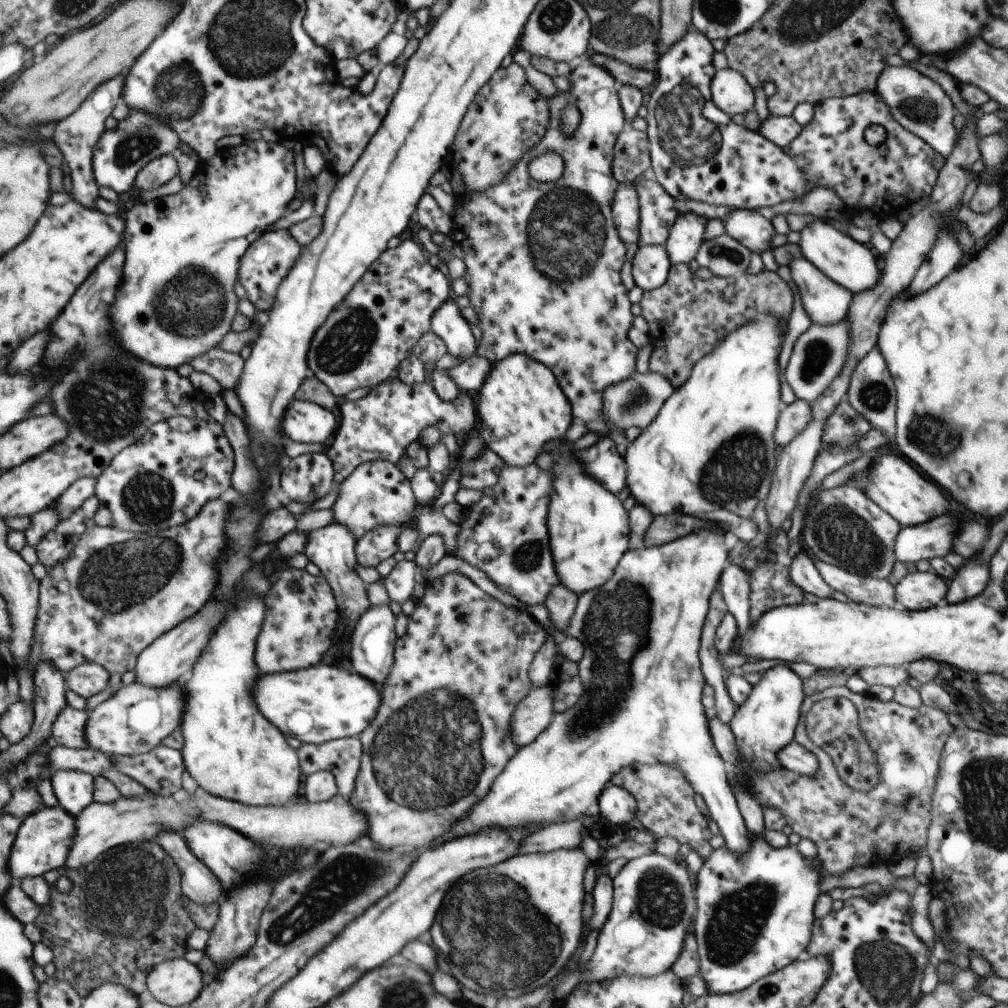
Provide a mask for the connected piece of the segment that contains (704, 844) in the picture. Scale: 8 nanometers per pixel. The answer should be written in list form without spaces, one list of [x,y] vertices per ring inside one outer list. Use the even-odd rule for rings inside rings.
[[[633,764],[624,767],[610,782],[625,788],[637,800],[635,824],[649,831],[655,840],[662,836],[670,836],[681,845],[688,844],[703,860],[712,854],[713,848],[710,848],[708,840],[713,835],[708,830],[708,822],[694,804],[692,785],[688,784],[687,777],[678,768],[667,764]]]

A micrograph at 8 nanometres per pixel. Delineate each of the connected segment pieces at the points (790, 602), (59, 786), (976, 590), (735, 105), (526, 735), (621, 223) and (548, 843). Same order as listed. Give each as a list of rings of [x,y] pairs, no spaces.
[[[760,561],[758,566],[748,572],[750,577],[750,594],[749,594],[749,613],[753,621],[758,620],[764,612],[778,608],[778,606],[794,606],[804,604],[804,592],[798,586],[790,582],[790,568],[778,562]]]
[[[77,770],[55,771],[52,778],[61,806],[76,817],[96,802],[96,781],[94,774]]]
[[[978,557],[969,559],[949,581],[948,594],[946,594],[944,603],[960,604],[964,600],[980,596],[987,587],[989,578],[989,564],[984,564],[984,560]]]
[[[727,67],[716,71],[710,88],[714,104],[730,117],[745,115],[755,108],[754,89],[743,73],[736,69]]]
[[[544,684],[542,688],[533,688],[512,714],[512,742],[520,747],[530,744],[550,726],[554,713],[550,686]]]
[[[619,184],[612,212],[620,240],[628,246],[639,243],[641,222],[638,193],[634,186]]]
[[[568,820],[566,824],[552,823],[536,830],[528,838],[524,838],[518,852],[547,853],[553,850],[576,850],[582,846],[582,838],[591,836],[582,820]]]

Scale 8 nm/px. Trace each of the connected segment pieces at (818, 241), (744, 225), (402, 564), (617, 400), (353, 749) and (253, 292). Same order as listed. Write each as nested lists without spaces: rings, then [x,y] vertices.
[[[827,218],[816,219],[800,231],[800,248],[806,260],[816,265],[830,280],[847,288],[852,294],[868,292],[868,288],[876,288],[874,284],[880,284],[880,272],[876,268],[876,258],[868,250],[868,246],[862,246],[852,237],[836,230]]]
[[[738,209],[722,219],[723,232],[736,238],[740,244],[756,254],[773,250],[772,238],[776,234],[772,222],[758,212]]]
[[[404,559],[396,563],[390,574],[383,580],[391,602],[402,606],[404,602],[413,598],[417,572],[418,568],[414,561]]]
[[[648,371],[645,374],[638,372],[632,374],[624,382],[610,384],[603,391],[603,409],[606,420],[614,426],[614,430],[626,431],[628,428],[640,428],[644,430],[658,418],[659,412],[663,410],[664,403],[675,394],[676,388],[666,376],[660,372]]]
[[[359,736],[321,745],[306,743],[297,751],[305,778],[318,772],[332,772],[338,780],[341,793],[349,797],[354,794],[363,753]]]
[[[290,229],[272,230],[253,242],[246,256],[242,258],[240,283],[245,288],[249,301],[261,314],[274,308],[276,296],[280,294],[284,280],[288,280],[288,276],[300,262],[304,249],[305,247],[292,236]]]

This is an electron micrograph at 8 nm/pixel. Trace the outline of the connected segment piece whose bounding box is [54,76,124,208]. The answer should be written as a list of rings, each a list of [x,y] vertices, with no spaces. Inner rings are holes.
[[[118,76],[108,84],[104,84],[104,88],[100,88],[100,94],[96,92],[96,96],[92,96],[92,100],[88,100],[88,104],[84,104],[84,108],[76,112],[76,116],[70,116],[68,120],[60,122],[58,134],[54,136],[55,139],[58,138],[58,146],[65,157],[66,167],[72,170],[73,198],[90,208],[96,208],[101,197],[101,186],[95,175],[94,150],[102,134],[108,130],[106,120],[114,114],[116,106],[122,102],[122,96],[124,96],[124,76]]]

